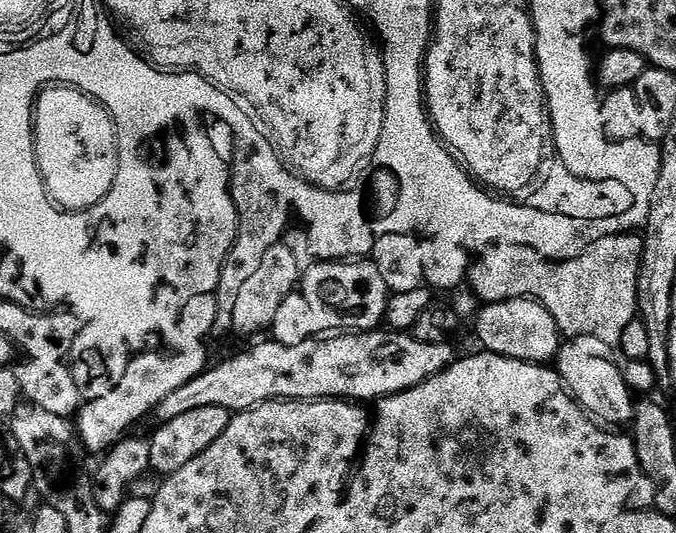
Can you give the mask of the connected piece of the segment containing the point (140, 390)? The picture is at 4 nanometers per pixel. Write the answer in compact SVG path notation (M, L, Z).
M197 342L190 345L189 348L171 353L170 355L172 356L147 351L131 357L126 373L120 379L120 384L116 389L106 393L104 397L85 401L81 405L76 416L76 430L120 430L120 428L124 428L129 431L133 429L133 425L136 422L140 421L146 414L151 415L155 411L155 408L161 404L163 398L174 393L179 386L184 386L186 382L192 381L206 371L209 367L210 359L208 360L208 354L204 346L203 343Z

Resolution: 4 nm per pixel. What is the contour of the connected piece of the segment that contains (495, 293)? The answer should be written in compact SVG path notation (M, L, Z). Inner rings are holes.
M496 216L496 240L480 244L466 277L476 296L484 304L507 300L536 300L554 318L556 327L565 337L589 336L609 346L619 345L622 330L637 319L640 255L644 241L632 232L619 232L605 238L581 243L584 256L580 260L560 260L560 268L544 268L540 264L540 248L524 244L524 240L500 240L508 236L508 224L500 232L500 216ZM556 272L556 276L552 276Z

